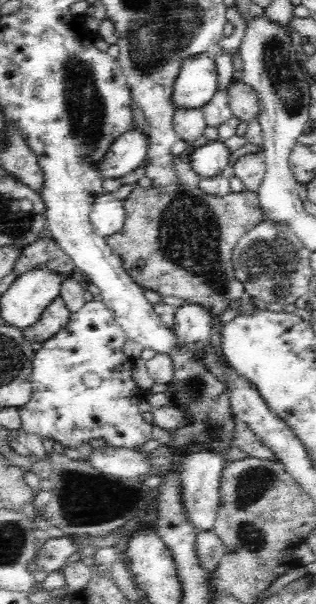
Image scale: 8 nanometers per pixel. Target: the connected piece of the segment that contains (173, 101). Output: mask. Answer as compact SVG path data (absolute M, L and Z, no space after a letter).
M212 52L183 62L168 102L174 112L200 110L217 94L217 69Z

